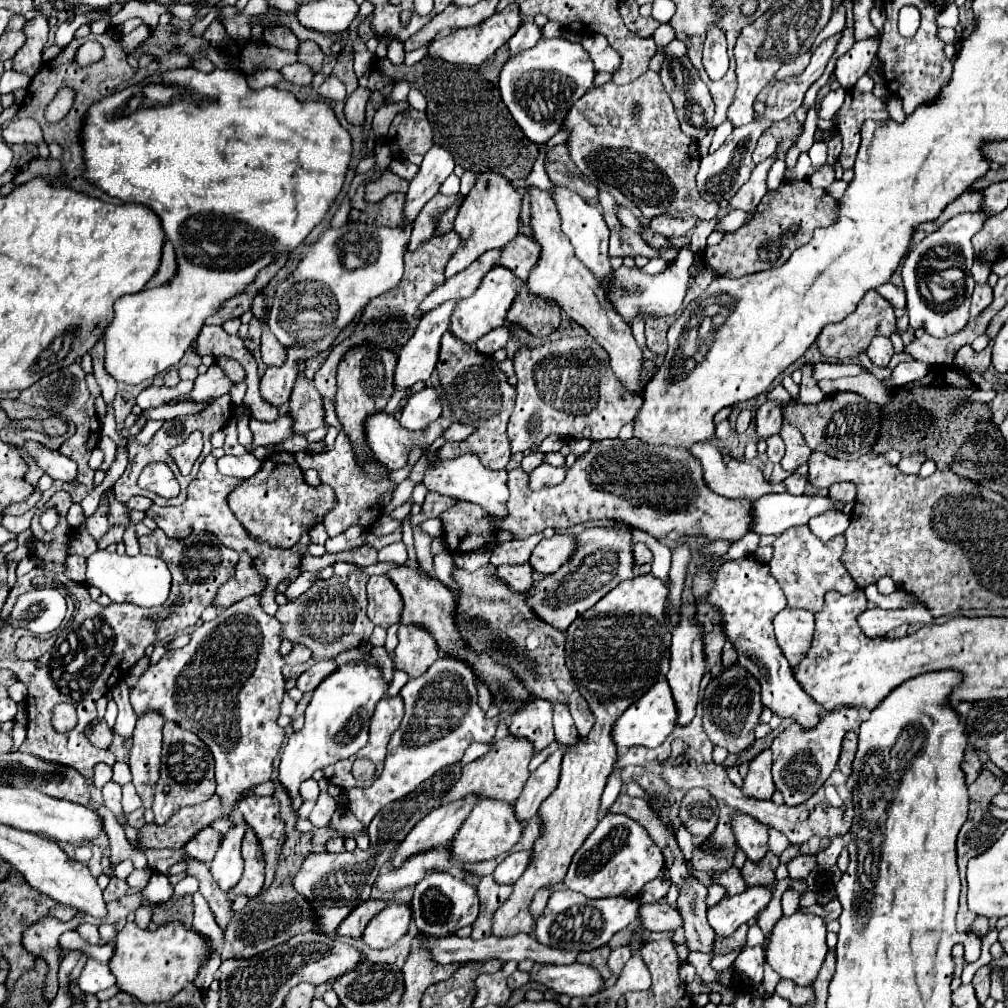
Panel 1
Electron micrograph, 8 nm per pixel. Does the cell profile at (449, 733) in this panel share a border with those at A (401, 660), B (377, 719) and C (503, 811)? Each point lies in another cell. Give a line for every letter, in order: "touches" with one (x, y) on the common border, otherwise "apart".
A: touches (426, 670)
B: touches (391, 735)
C: apart

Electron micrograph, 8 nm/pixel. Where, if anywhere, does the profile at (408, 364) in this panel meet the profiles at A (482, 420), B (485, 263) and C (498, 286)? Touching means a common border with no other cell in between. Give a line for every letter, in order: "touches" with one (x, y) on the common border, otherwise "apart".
A: touches (438, 348)
B: touches (438, 306)
C: touches (450, 316)

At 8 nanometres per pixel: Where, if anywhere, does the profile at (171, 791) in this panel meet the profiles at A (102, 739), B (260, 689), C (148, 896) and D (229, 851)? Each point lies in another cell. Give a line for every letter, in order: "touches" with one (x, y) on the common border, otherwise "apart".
A: apart
B: touches (203, 742)
C: apart
D: apart

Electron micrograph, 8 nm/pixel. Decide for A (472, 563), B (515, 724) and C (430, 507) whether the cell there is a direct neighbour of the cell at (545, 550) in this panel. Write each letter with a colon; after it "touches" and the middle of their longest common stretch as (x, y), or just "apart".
A: apart
B: apart
C: apart

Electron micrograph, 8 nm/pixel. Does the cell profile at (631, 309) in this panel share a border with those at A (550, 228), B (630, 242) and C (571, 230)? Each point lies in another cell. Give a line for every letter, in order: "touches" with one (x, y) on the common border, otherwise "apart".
A: touches (613, 309)
B: touches (674, 256)
C: touches (610, 278)

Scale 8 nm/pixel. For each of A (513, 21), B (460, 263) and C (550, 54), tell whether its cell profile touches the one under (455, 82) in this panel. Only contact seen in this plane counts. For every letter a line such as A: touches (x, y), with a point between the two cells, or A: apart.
A: touches (463, 65)
B: touches (495, 173)
C: touches (509, 111)

